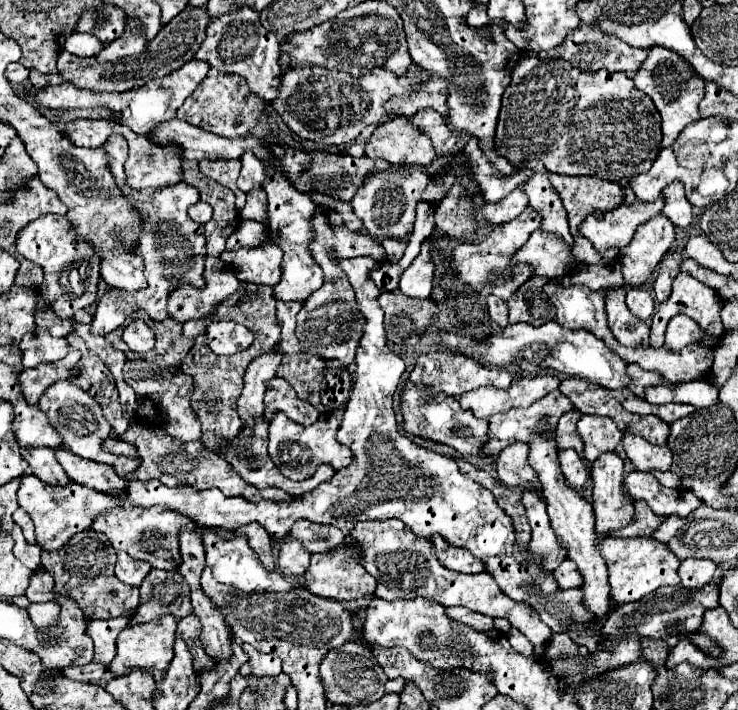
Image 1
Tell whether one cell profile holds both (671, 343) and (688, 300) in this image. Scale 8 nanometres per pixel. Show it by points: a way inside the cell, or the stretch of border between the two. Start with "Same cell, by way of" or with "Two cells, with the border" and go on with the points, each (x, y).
Two cells, with the border (664, 345), (668, 322), (673, 317), (679, 315), (689, 316), (694, 322), (698, 323), (698, 326), (701, 326), (705, 334), (705, 340), (702, 344)

